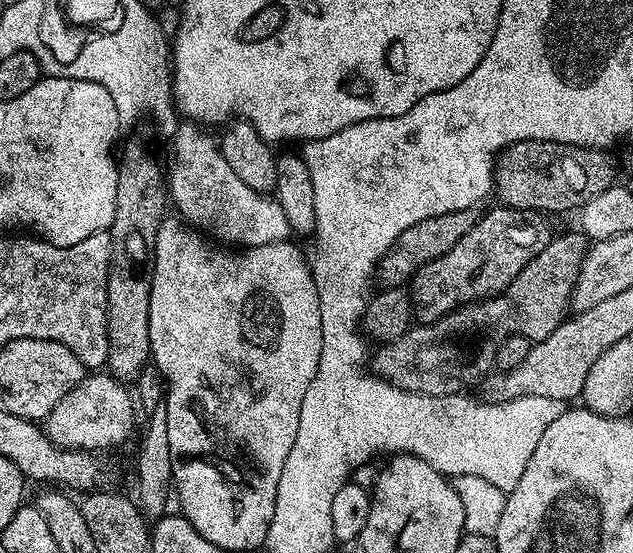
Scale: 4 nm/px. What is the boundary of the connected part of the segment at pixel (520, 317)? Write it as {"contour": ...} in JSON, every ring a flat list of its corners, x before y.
{"contour":[[574,231,574,233,565,233,562,235,555,235,547,243,547,247,543,247,543,251,539,251,539,255,535,255,535,259,531,259,531,263,527,263,527,267,523,267,523,271,519,271,519,275,515,275,515,279,502,293,496,293,493,297,486,297,483,301,472,301,470,305,460,305,459,308,451,310,447,315,443,315,437,321,428,323,414,324,403,335,399,335,399,339,394,341,387,341,378,344,378,349,371,357,371,369,376,376,382,377,387,383,391,383,395,387,399,387,403,391,411,391,418,395,424,395,426,398,430,397,450,397,452,393,459,393,468,390,468,385,476,386,496,366,497,352,499,347,509,337,526,337,529,342,536,343,547,339,547,335,551,335,551,331,555,331,561,326,561,322,566,320,567,314,571,309,571,302,573,299,573,288,577,286,577,276,581,270,581,264,585,258,585,253,589,249,590,242,587,240,584,233]]}

